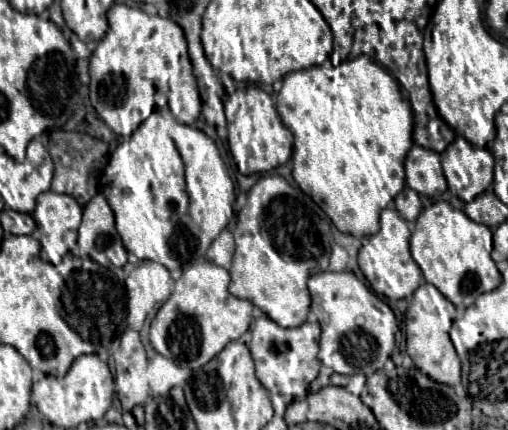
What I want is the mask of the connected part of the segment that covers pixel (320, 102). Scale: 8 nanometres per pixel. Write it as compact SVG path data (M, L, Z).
M359 56L333 66L331 62L289 72L283 78L283 88L277 94L277 112L283 124L293 132L292 175L299 188L313 198L331 222L355 238L375 234L379 230L379 214L391 206L393 198L405 186L405 156L413 146L413 110L401 96L397 80L379 66L371 56Z

